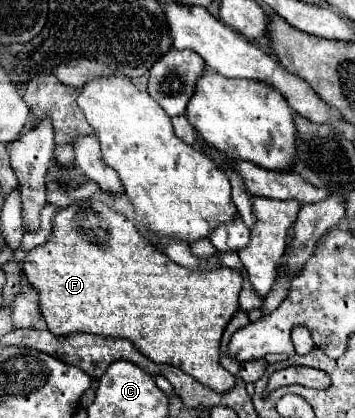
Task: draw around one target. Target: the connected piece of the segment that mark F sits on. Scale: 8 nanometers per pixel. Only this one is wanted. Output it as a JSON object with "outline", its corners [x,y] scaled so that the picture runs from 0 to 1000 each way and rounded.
{"outline":[[[242,474],[225,488],[175,498],[146,522],[135,574],[73,603],[62,641],[79,675],[113,703],[113,746],[146,799],[192,804],[231,794],[372,813],[428,866],[485,871],[614,943],[637,943],[659,923],[665,904],[620,876],[620,813],[637,775],[670,742],[670,703],[682,689],[676,651],[648,641],[546,651],[490,632],[468,608],[445,603],[349,512],[270,474]]]}

